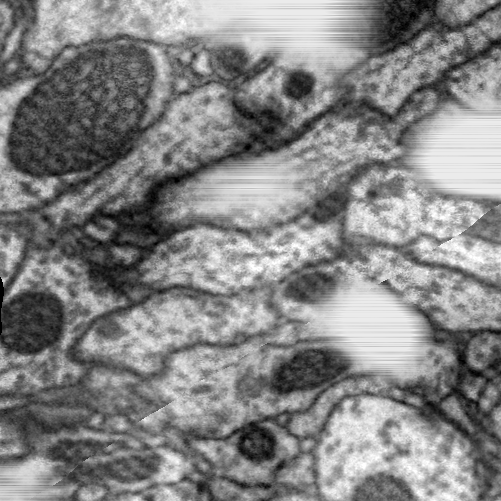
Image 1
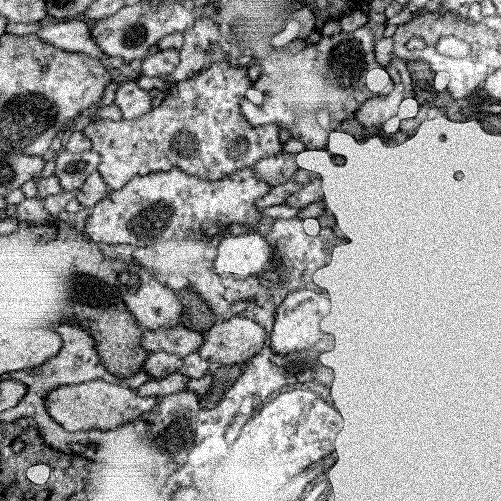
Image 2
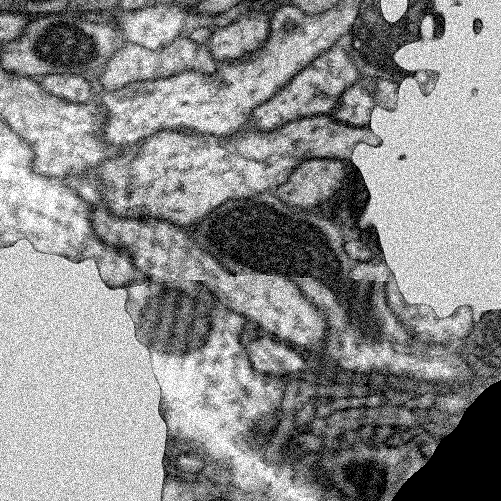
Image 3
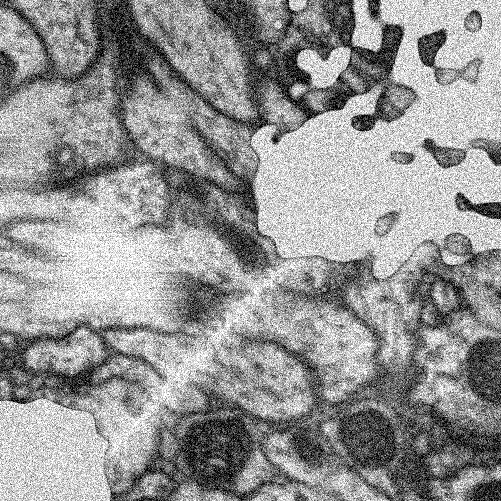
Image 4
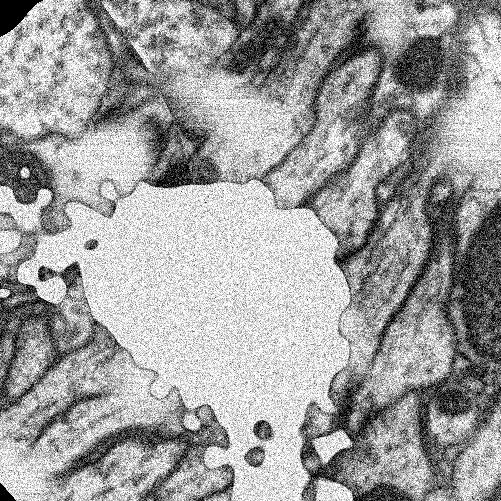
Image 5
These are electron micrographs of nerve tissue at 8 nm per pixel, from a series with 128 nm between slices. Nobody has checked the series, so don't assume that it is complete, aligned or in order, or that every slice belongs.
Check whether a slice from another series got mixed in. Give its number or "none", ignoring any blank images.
2

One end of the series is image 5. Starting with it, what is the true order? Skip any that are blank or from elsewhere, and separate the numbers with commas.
5, 1, 4, 3

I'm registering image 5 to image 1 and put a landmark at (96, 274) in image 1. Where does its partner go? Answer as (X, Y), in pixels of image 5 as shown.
(398, 149)

